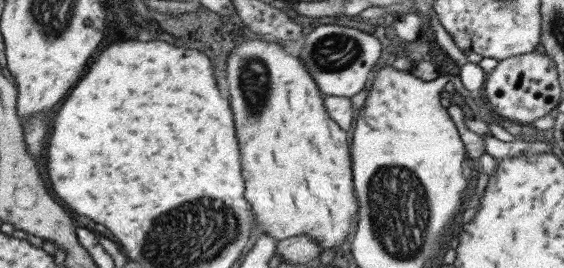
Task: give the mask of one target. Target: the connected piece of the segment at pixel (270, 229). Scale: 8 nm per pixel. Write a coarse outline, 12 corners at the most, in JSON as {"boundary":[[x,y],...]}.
{"boundary":[[248,37],[226,86],[261,234],[337,251],[346,131],[298,57]]}

